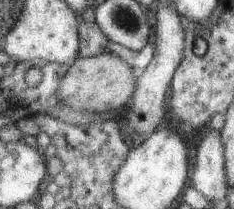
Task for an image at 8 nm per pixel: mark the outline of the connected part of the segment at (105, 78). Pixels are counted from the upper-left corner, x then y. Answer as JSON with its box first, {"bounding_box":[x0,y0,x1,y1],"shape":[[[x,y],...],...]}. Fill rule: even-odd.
{"bounding_box":[59,52,136,113],"shape":[[[101,52],[88,58],[77,57],[68,65],[67,73],[59,83],[59,99],[71,109],[107,113],[128,105],[136,77],[129,64],[121,61],[116,55]]]}

